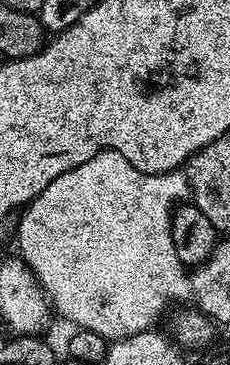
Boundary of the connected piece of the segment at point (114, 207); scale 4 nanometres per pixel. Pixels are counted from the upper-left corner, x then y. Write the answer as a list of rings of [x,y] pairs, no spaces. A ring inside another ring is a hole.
[[[105,149],[90,157],[90,161],[82,161],[82,165],[62,173],[62,177],[54,177],[54,181],[50,181],[50,185],[46,185],[46,189],[42,189],[42,193],[38,193],[38,197],[34,197],[31,203],[23,208],[24,216],[16,227],[16,243],[20,246],[19,258],[23,259],[24,264],[32,271],[33,277],[40,282],[40,287],[48,296],[49,304],[55,310],[56,307],[60,310],[62,318],[76,323],[72,325],[90,329],[109,341],[142,333],[157,326],[156,322],[159,321],[160,314],[167,309],[168,303],[180,303],[183,299],[186,301],[192,299],[190,275],[184,264],[178,261],[178,253],[174,253],[174,237],[170,233],[173,210],[177,205],[183,204],[189,195],[188,177],[183,170],[170,171],[167,175],[147,175],[134,169],[134,165],[130,165],[130,161],[122,157],[122,153]]]

